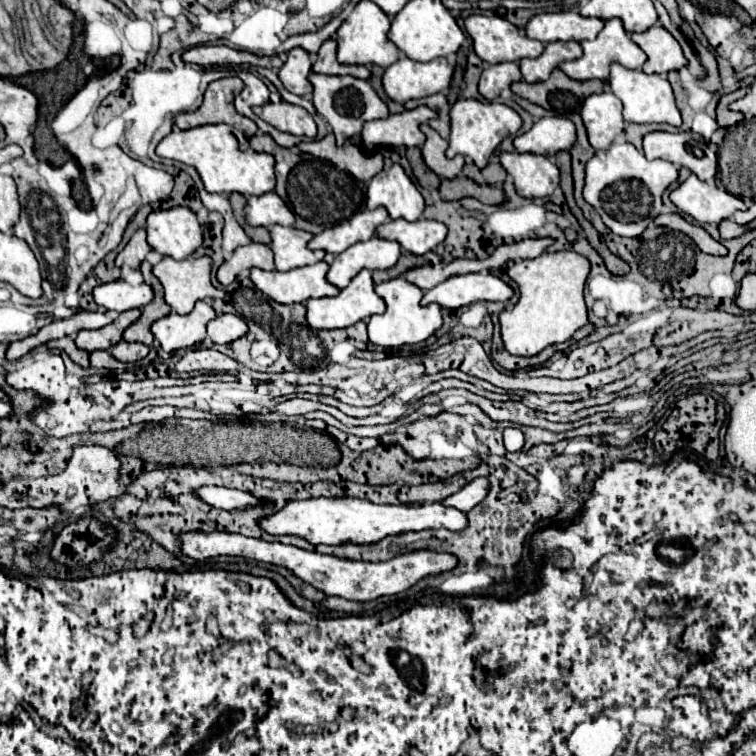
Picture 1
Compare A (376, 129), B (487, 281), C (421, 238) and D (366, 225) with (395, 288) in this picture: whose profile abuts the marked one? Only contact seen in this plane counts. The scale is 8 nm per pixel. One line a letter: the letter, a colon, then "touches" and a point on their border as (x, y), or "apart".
A: apart
B: touches (429, 303)
C: apart
D: apart

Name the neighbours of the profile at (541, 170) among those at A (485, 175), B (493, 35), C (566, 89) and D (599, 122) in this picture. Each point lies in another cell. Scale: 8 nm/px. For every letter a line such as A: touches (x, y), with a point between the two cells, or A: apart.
A: touches (503, 167)
B: apart
C: apart
D: apart

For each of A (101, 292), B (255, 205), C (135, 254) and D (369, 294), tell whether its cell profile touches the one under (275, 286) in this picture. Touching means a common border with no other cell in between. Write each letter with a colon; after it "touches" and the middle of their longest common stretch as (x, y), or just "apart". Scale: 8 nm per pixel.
A: apart
B: apart
C: apart
D: touches (323, 296)

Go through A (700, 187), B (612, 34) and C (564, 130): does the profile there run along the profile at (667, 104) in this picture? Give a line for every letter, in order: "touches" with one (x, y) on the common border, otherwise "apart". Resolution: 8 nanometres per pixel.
A: apart
B: touches (623, 66)
C: apart

